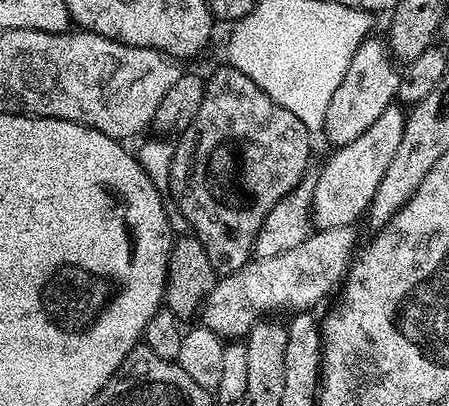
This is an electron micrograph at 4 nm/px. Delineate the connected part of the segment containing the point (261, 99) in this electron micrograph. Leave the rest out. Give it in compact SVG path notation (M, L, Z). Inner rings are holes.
M230 63L224 64L224 69L217 70L211 78L208 76L205 82L204 99L201 102L201 109L197 112L197 117L183 133L178 134L177 140L174 142L175 154L171 160L173 171L171 172L169 196L177 203L181 215L185 215L185 219L189 219L191 233L201 243L201 247L205 247L205 255L209 255L209 263L213 263L216 274L226 275L236 273L238 269L245 267L247 262L252 260L254 241L257 239L258 232L261 231L265 217L269 215L269 211L273 210L277 201L288 195L289 191L293 191L299 181L309 173L307 160L311 157L313 133L312 130L305 127L305 123L301 123L301 119L297 119L297 115L293 115L293 111L285 111L285 107L273 103L273 99L269 99L269 95L265 95L265 91L261 91L261 87L257 87L257 83L253 83L253 79L249 79L249 75L237 71Z

